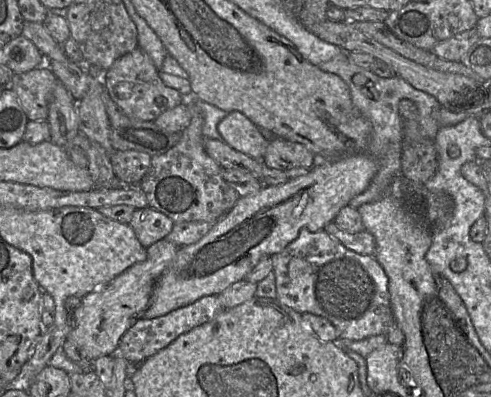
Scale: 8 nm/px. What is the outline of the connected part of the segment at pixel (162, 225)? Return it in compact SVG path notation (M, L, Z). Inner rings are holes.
M152 208L135 209L129 222L130 227L144 248L163 240L175 225L168 216Z

